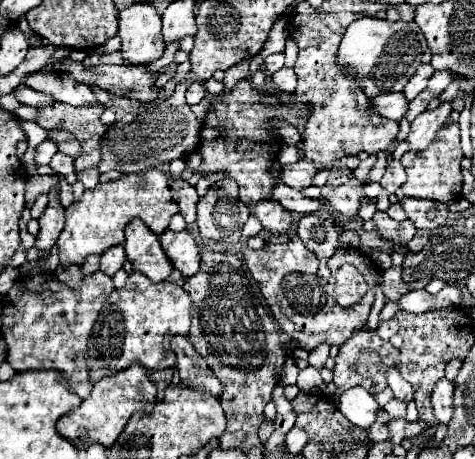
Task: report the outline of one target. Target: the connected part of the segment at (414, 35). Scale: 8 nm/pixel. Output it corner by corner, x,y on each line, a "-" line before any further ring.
363,17
353,21
345,37
339,45
339,67
347,73
347,69
355,71
355,79
359,79
359,87
363,93
373,99
381,93
391,91
403,91
405,83
411,79
411,75
421,65
421,57
427,51
427,41
417,27
415,21
387,21
387,19
375,19
375,17

